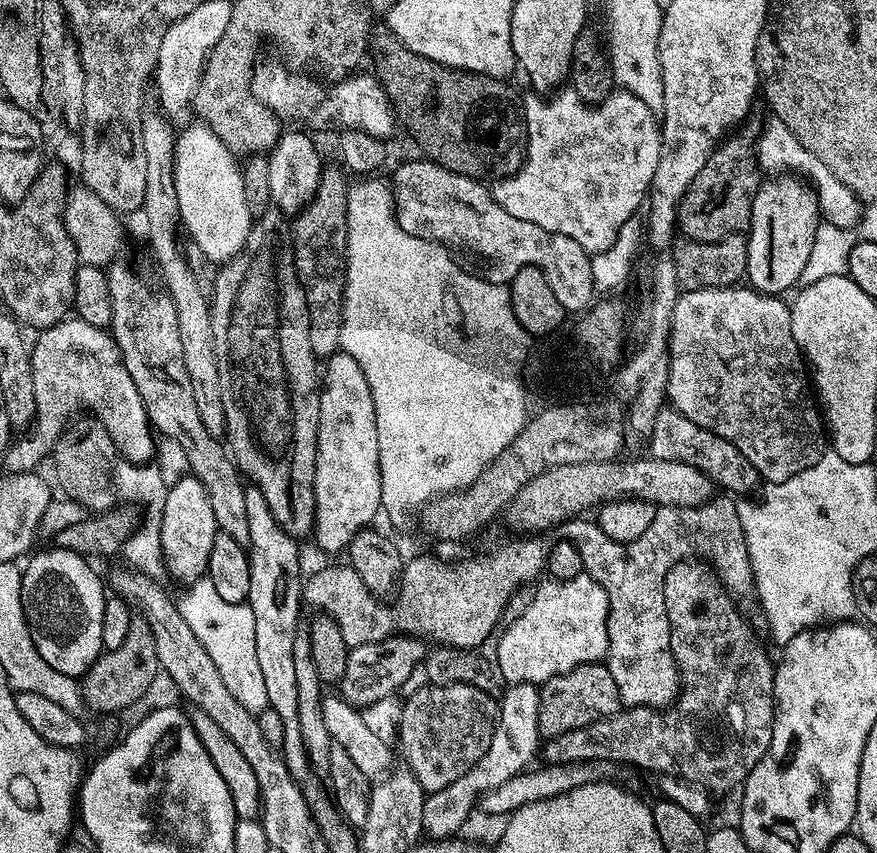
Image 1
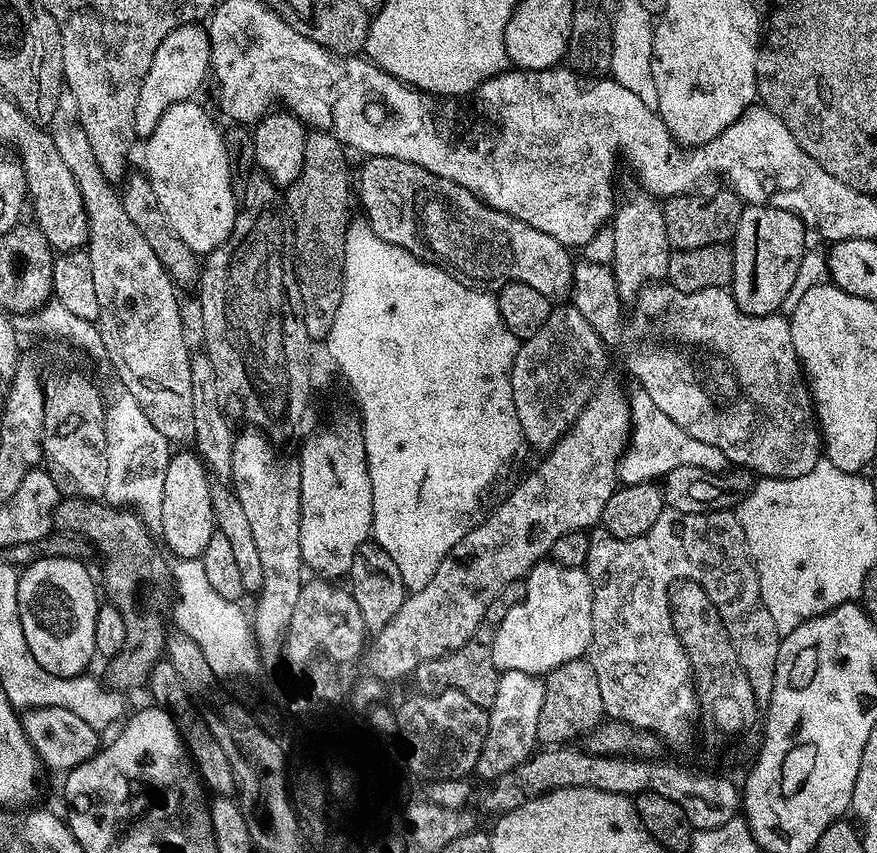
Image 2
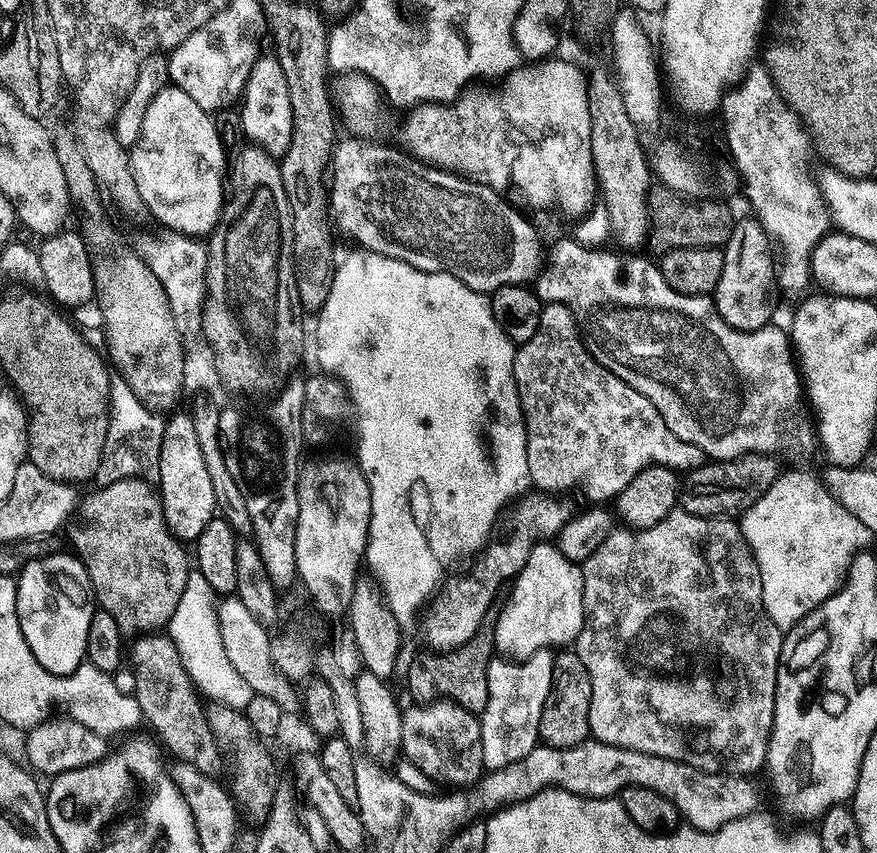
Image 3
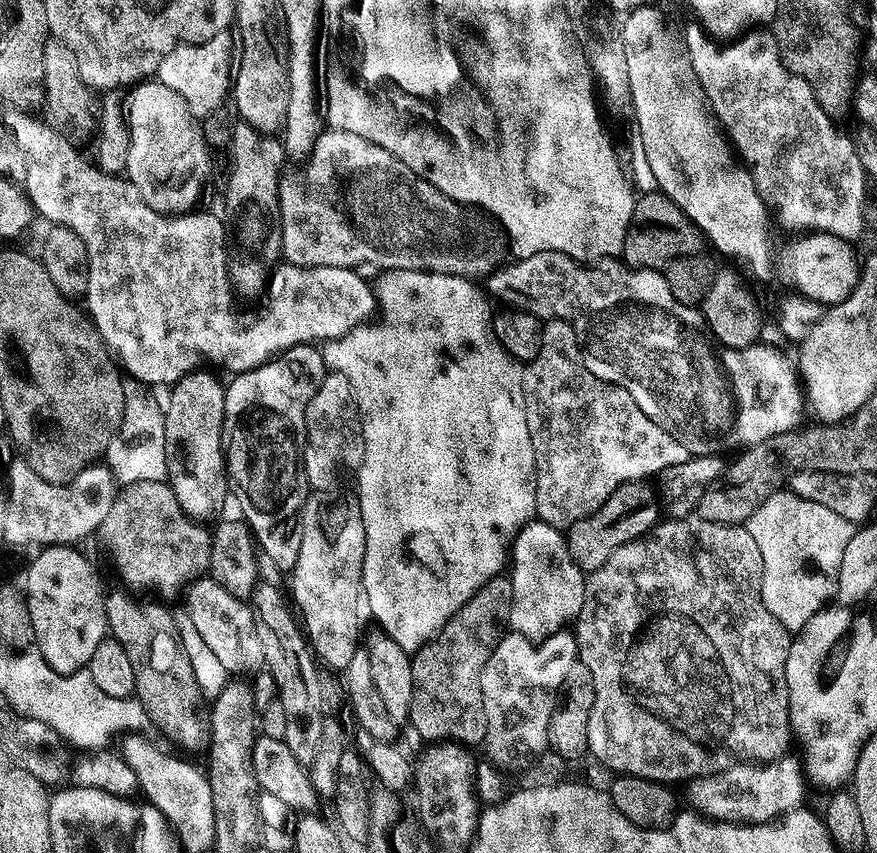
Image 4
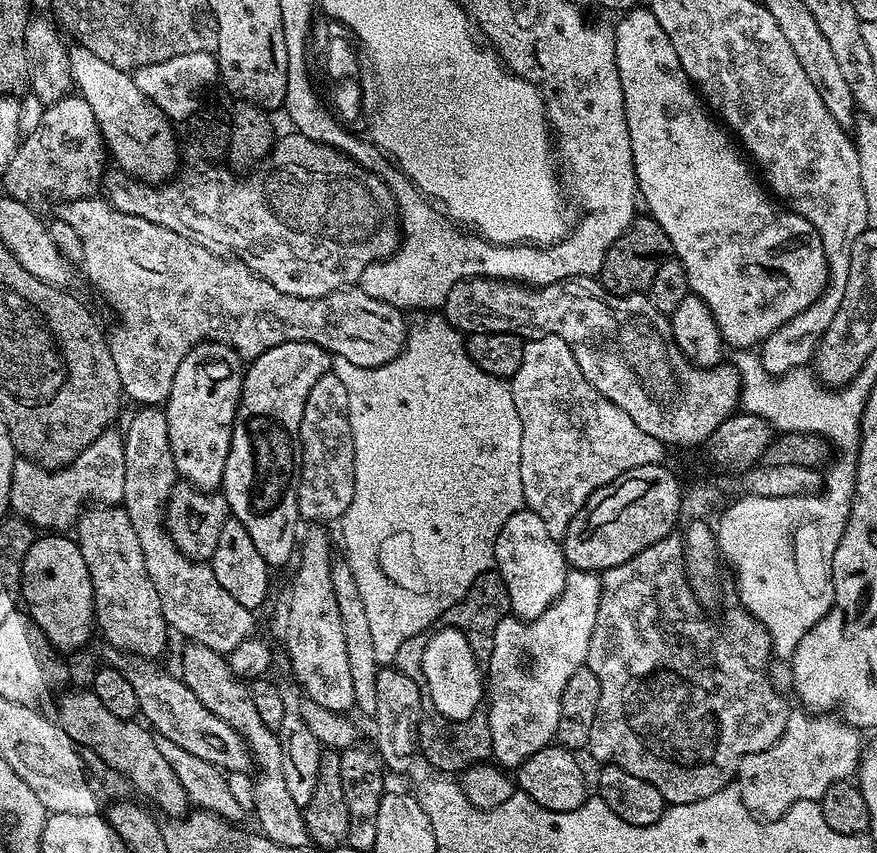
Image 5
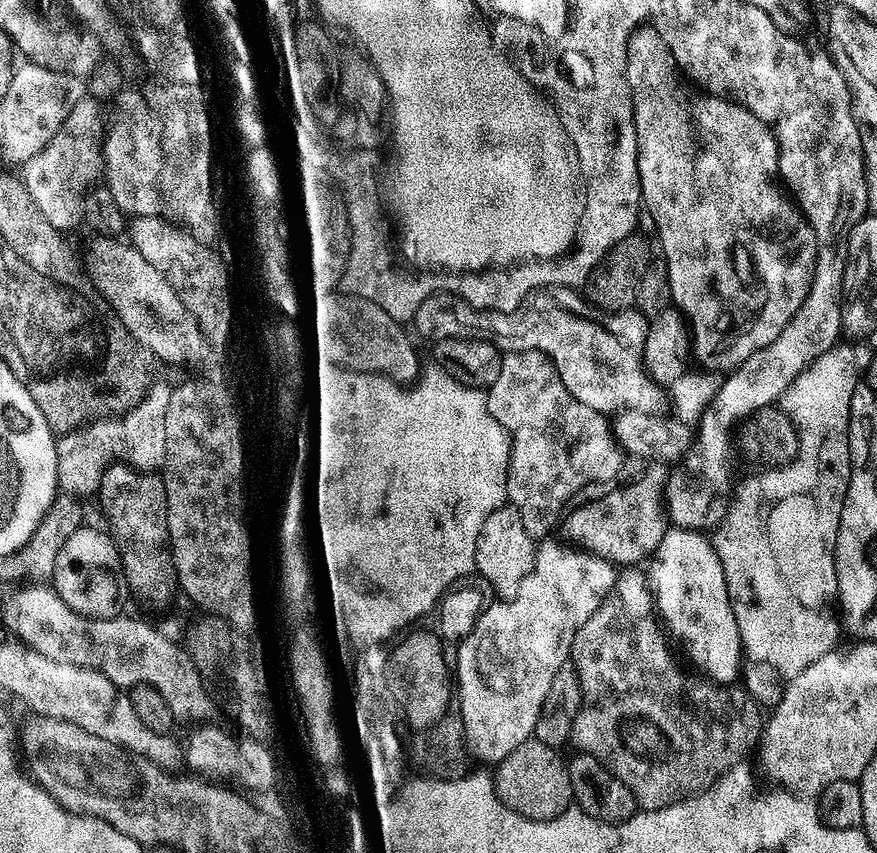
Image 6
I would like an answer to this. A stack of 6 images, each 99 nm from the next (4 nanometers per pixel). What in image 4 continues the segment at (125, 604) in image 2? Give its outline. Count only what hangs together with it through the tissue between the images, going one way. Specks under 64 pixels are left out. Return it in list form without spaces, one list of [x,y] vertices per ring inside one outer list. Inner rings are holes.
[[[163,479],[125,483],[102,519],[98,536],[104,539],[108,556],[129,589],[149,588],[160,596],[172,596],[208,570],[212,533],[184,513]]]

